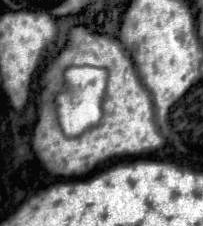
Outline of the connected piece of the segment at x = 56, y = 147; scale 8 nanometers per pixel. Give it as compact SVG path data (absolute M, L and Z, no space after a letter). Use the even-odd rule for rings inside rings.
M82 24L74 26L70 30L68 42L60 50L60 54L44 70L46 72L42 76L42 82L44 84L48 82L48 86L44 86L46 92L42 90L42 100L38 102L38 122L34 126L32 150L34 150L36 158L44 164L44 168L48 170L48 174L58 176L58 178L78 178L78 176L90 174L92 170L96 170L100 164L104 164L108 160L118 160L118 158L128 158L128 156L144 156L144 154L150 154L150 152L154 152L154 150L160 148L160 132L158 132L158 126L156 126L154 106L152 106L150 92L142 86L142 82L140 82L140 78L136 74L136 68L132 64L132 58L128 56L128 50L124 50L122 44L116 38L106 36L106 34L98 34L98 32L90 32ZM68 66L104 66L110 72L110 78L108 78L108 90L106 90L106 102L104 102L104 120L96 128L90 128L88 132L84 132L80 138L68 140L68 156L66 156L66 136L60 130L52 98L54 98L54 92L62 88L62 82L64 82L62 80L62 72Z

